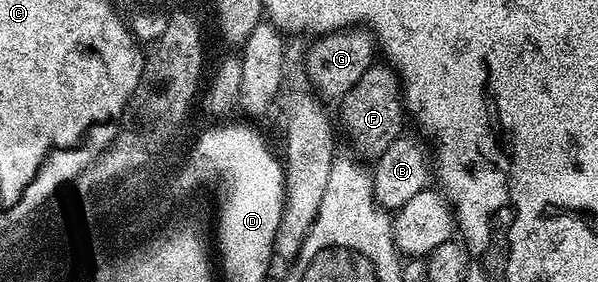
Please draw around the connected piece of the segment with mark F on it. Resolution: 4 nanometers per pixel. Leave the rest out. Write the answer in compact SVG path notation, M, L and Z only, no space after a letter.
M374 62L340 99L339 107L341 127L362 160L376 161L387 150L387 145L391 145L391 141L395 141L406 130L407 108L401 93L401 80L397 78L396 71L384 62Z

